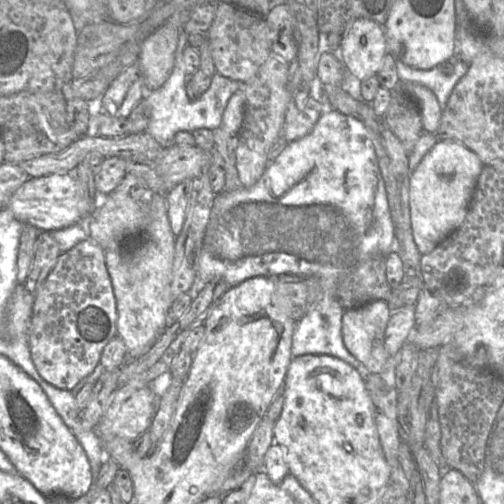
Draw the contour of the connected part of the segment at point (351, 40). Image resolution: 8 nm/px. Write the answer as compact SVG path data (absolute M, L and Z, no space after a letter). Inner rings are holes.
M356 20L341 37L339 59L358 81L377 75L387 53L384 27L372 20Z

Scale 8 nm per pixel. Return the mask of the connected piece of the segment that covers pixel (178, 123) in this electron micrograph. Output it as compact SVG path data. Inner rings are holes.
M184 31L179 34L174 67L169 78L161 87L147 91L143 97L150 109L150 121L146 131L164 147L173 143L175 134L179 131L192 133L197 129L214 130L220 127L228 100L244 84L215 73L209 88L198 99L190 100L186 92L189 76L185 72L183 61L183 51L189 45L188 36Z

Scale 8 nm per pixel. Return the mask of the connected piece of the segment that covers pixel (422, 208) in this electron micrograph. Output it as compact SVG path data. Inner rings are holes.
M439 140L410 174L409 204L413 238L423 255L432 251L465 220L484 164L460 142Z

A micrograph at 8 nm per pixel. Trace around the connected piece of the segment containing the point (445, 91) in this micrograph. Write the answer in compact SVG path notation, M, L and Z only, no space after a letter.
M398 59L396 67L400 83L413 82L429 88L437 97L441 110L444 110L454 87L467 73L469 64L457 60L451 75L444 75L440 67L430 70L414 69Z

